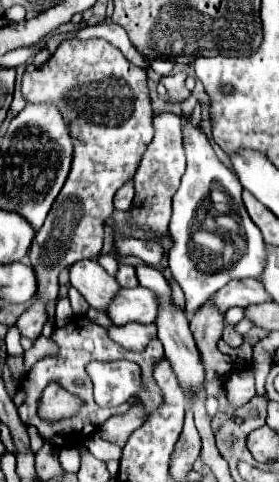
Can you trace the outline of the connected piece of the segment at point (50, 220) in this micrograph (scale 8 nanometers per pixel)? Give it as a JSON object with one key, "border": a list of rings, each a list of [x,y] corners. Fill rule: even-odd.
{"border":[[[102,38],[62,41],[42,67],[24,73],[22,97],[28,103],[54,103],[68,125],[74,145],[68,181],[28,251],[38,277],[36,295],[40,299],[20,315],[16,327],[24,337],[34,341],[40,337],[42,327],[48,321],[46,303],[58,299],[60,271],[80,259],[98,259],[104,221],[114,211],[112,199],[116,191],[134,177],[140,157],[154,137],[154,111],[148,97],[146,71],[126,61],[114,45]]]}

